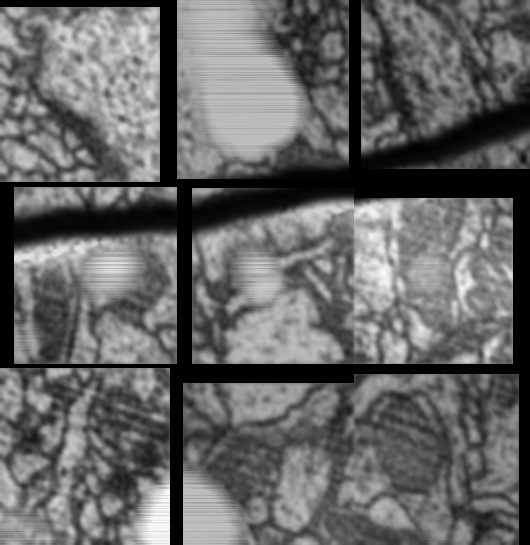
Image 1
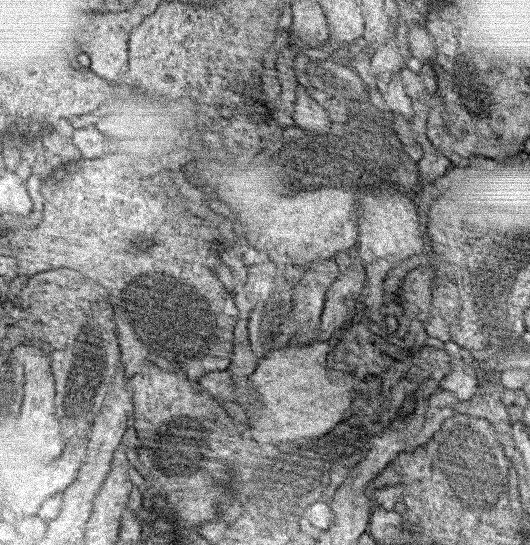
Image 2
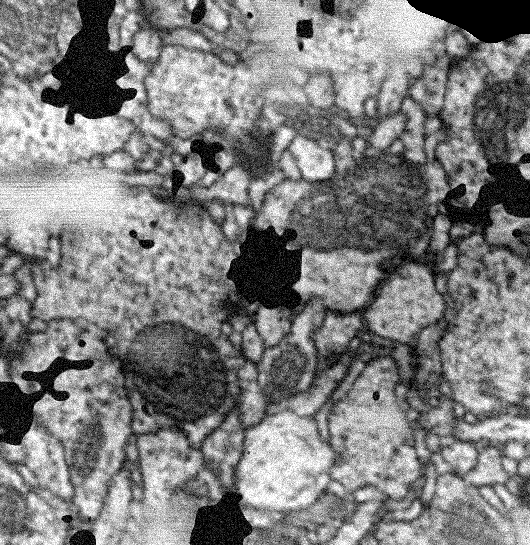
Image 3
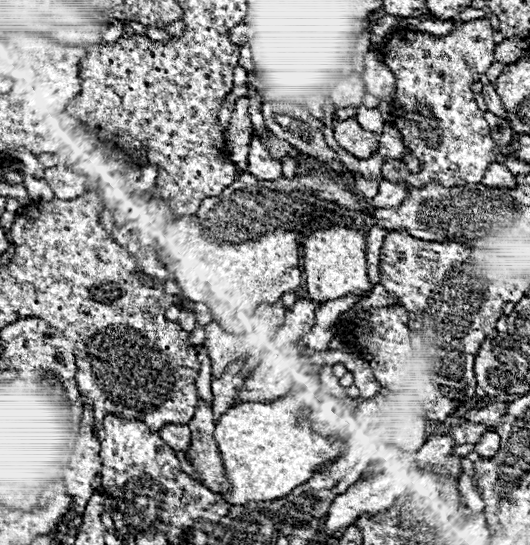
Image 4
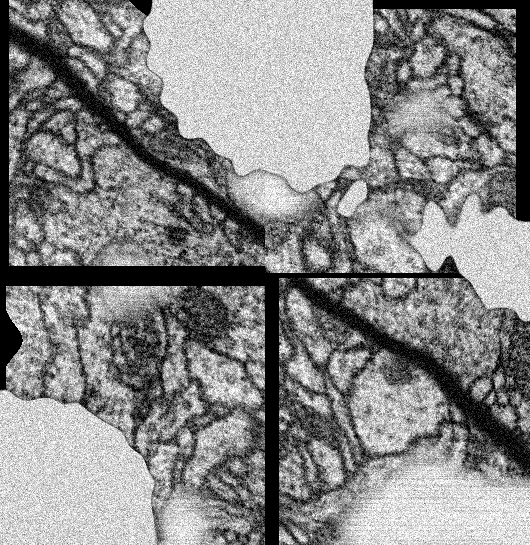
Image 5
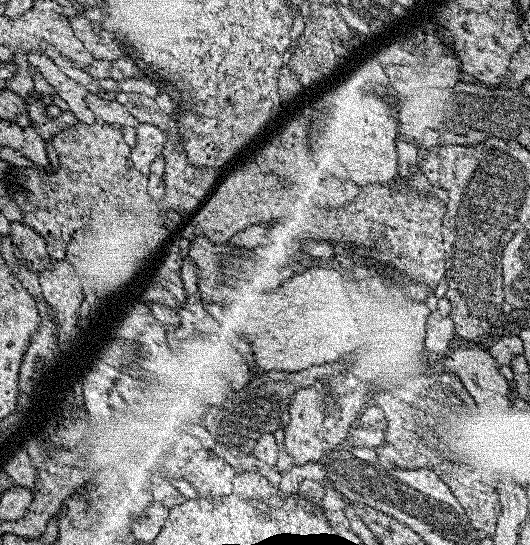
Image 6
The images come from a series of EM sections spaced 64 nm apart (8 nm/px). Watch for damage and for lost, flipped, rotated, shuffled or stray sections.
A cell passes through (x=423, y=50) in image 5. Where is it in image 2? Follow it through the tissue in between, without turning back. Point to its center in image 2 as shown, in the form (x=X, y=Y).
(x=389, y=59)

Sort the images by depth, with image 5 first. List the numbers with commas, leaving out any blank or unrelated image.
5, 6, 1, 4, 2, 3

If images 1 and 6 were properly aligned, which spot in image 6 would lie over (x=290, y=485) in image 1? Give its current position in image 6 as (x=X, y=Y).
(x=303, y=428)

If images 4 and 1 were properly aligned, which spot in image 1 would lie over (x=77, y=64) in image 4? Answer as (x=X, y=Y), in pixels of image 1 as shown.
(x=43, y=39)

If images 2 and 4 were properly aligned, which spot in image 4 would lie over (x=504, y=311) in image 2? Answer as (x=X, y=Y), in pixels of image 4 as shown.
(x=455, y=359)

